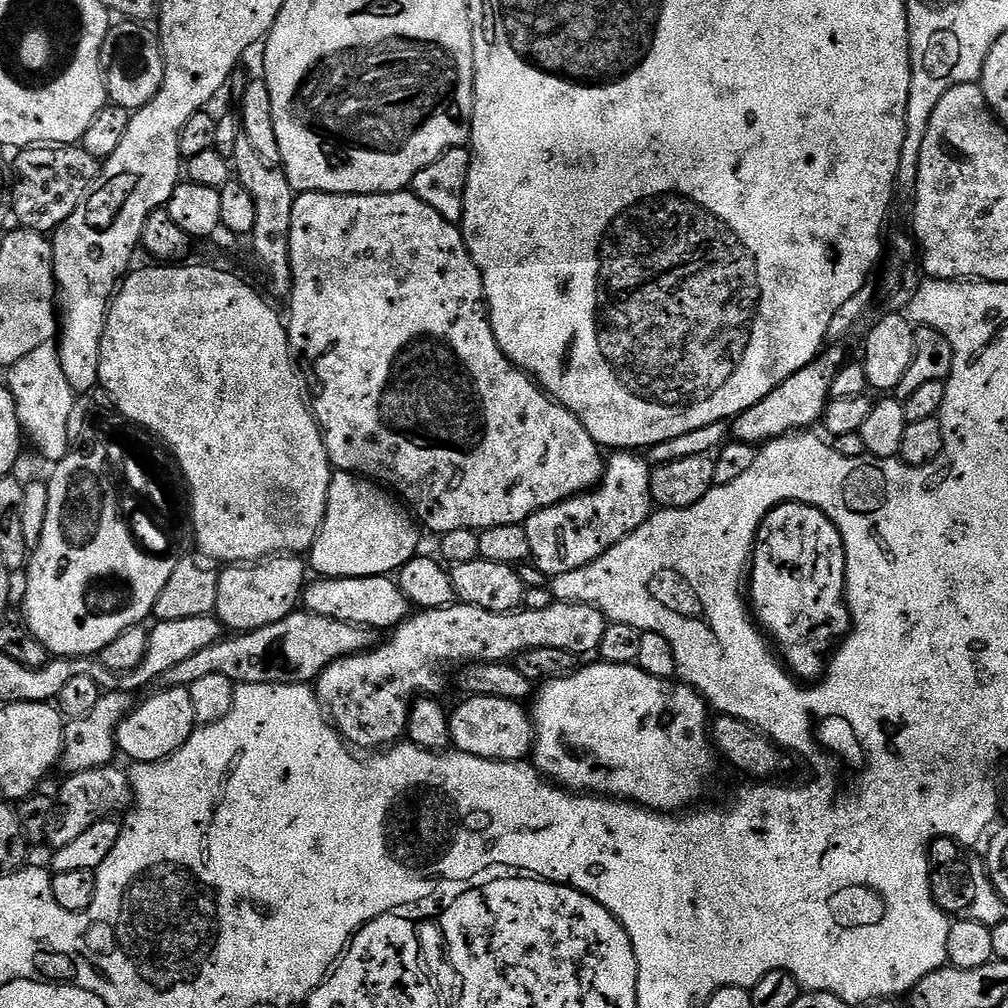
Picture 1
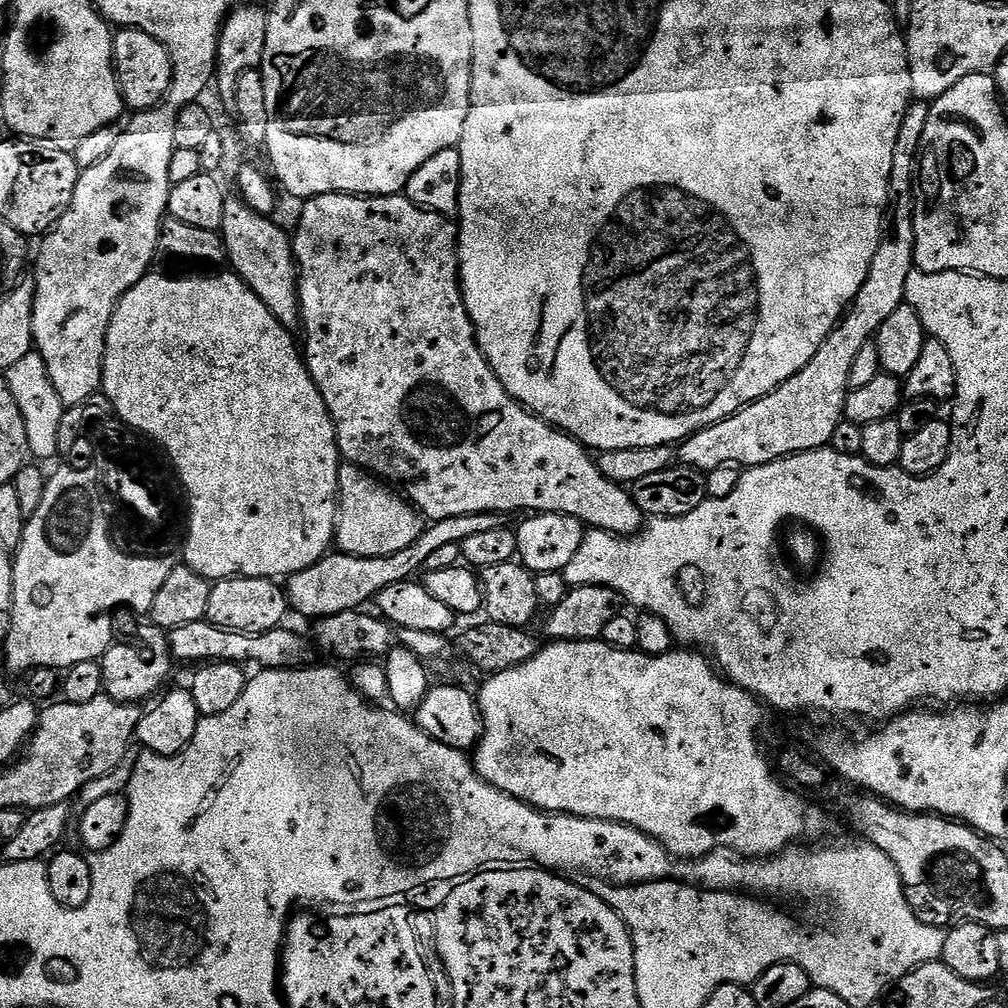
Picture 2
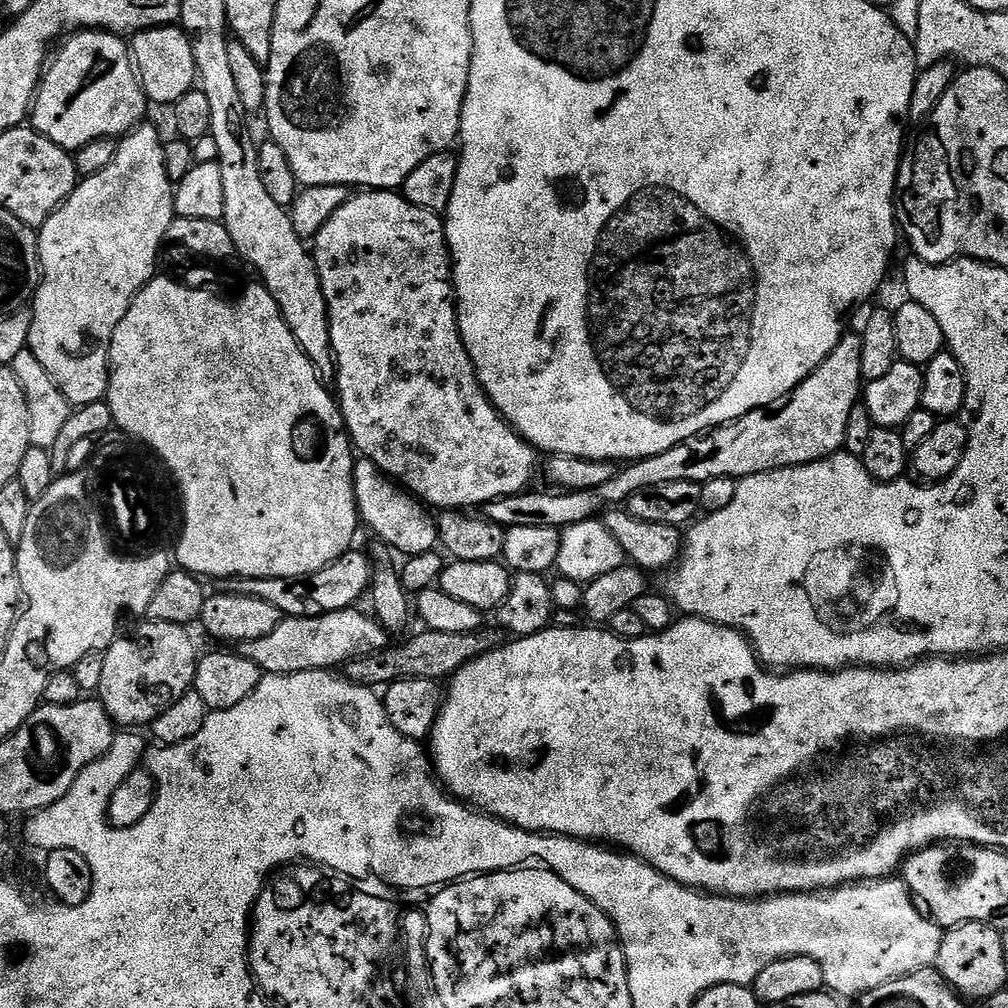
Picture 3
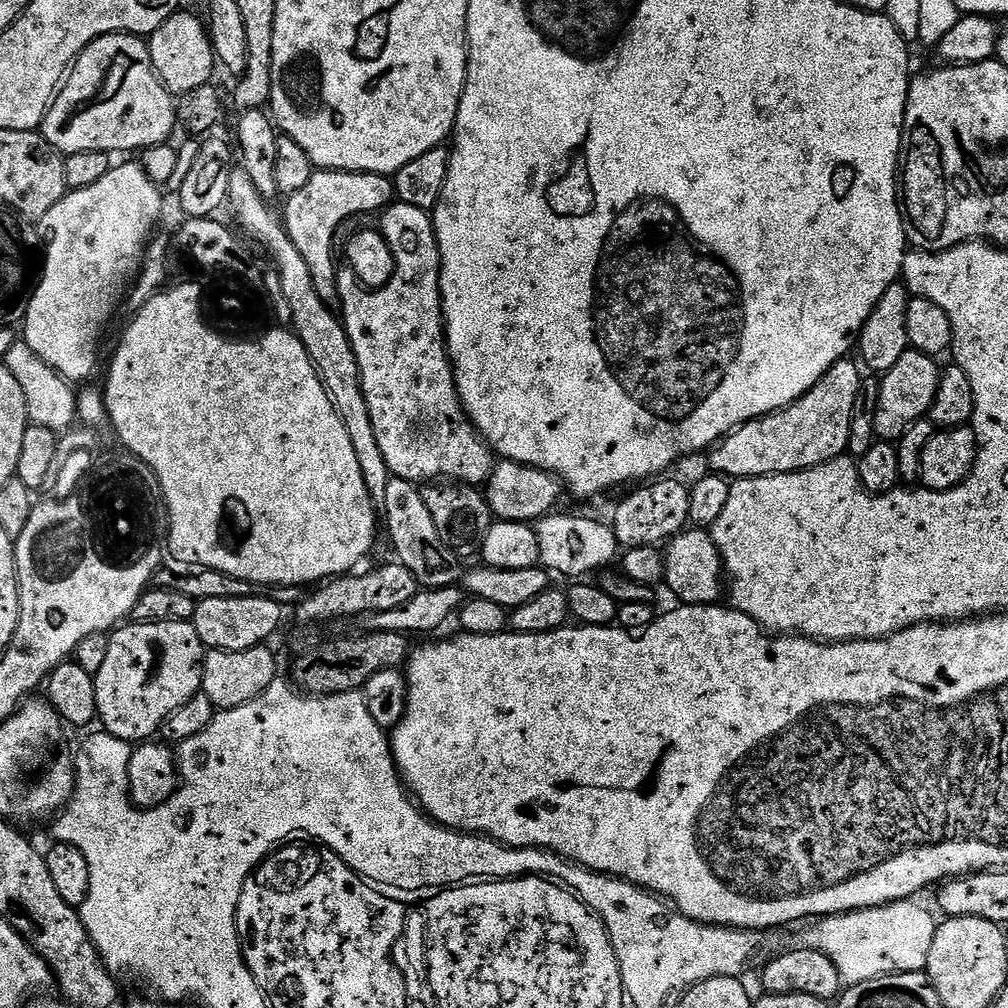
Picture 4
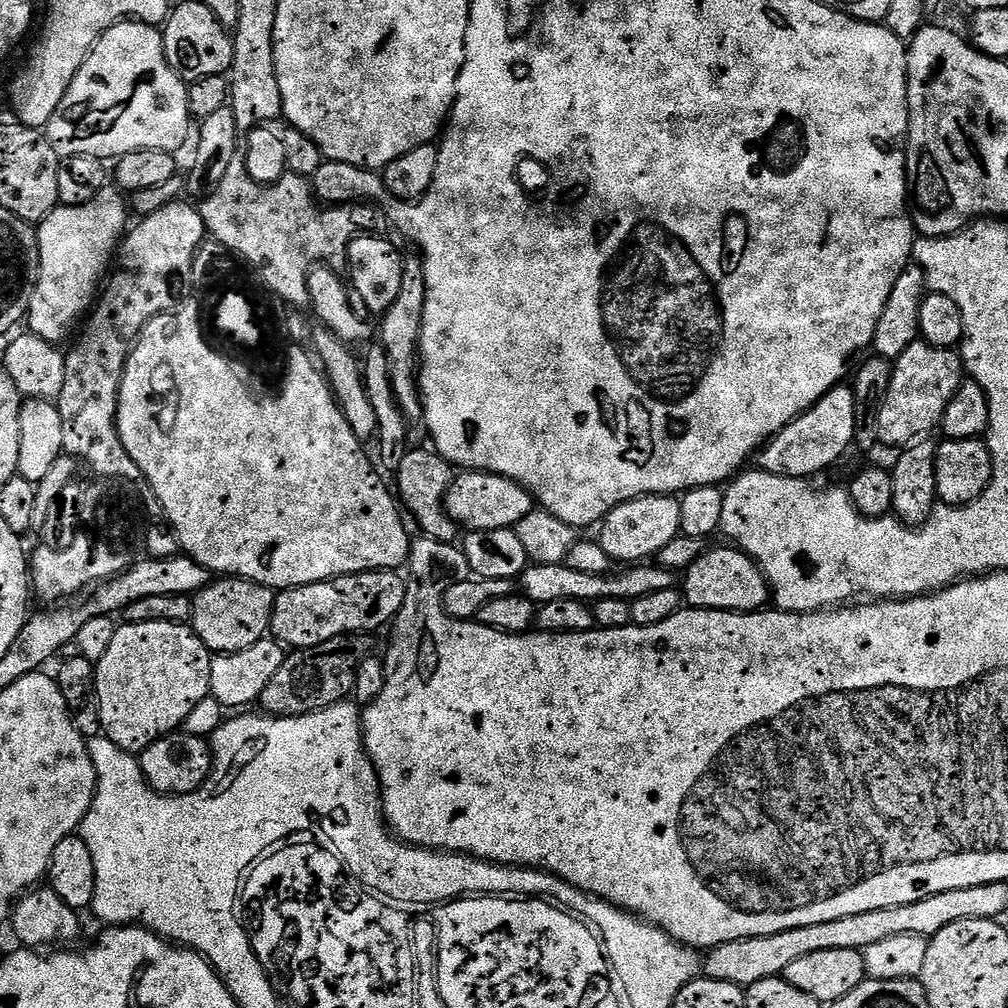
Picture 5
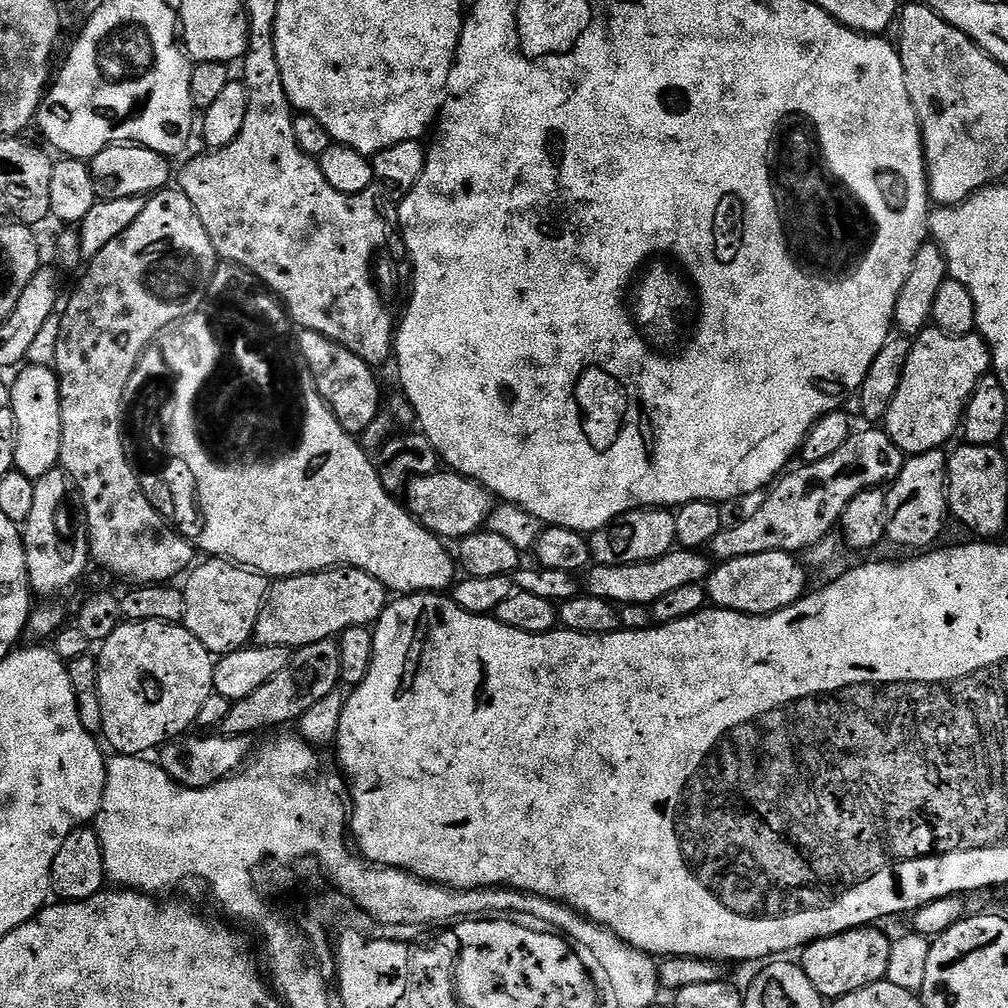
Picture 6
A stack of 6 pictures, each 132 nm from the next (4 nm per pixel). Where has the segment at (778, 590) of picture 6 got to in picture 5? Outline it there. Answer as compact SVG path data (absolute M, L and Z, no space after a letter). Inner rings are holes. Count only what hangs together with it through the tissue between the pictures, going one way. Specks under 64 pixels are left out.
M735 546L709 547L682 573L682 591L687 607L723 612L759 612L769 603L768 578L760 565Z

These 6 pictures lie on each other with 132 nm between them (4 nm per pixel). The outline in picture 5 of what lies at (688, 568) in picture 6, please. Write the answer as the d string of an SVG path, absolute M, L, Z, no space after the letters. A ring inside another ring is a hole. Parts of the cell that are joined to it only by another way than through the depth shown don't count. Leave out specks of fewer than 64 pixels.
M567 562L563 564L533 563L524 569L522 592L537 606L546 602L554 602L554 598L574 598L585 602L622 599L631 602L643 598L645 594L655 594L658 590L670 590L678 584L677 573L652 562L640 562L620 571L624 572L613 570L604 574L582 574L582 570L570 570Z

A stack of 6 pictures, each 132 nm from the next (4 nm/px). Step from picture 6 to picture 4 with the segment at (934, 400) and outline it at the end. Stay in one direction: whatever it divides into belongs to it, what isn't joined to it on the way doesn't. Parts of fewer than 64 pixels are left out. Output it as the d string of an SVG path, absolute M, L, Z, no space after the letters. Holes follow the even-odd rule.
M915 350L902 354L894 370L883 373L880 380L880 397L876 407L876 436L884 442L896 442L914 422L931 413L934 394L938 394L941 365L933 357Z

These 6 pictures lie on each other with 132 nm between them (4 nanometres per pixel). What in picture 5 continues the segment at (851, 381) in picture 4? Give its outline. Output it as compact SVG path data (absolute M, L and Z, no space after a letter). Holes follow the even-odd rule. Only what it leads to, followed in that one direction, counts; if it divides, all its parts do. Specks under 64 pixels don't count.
M844 387L830 389L817 404L776 433L758 453L759 471L803 480L816 478L819 472L838 463L856 438L856 393Z

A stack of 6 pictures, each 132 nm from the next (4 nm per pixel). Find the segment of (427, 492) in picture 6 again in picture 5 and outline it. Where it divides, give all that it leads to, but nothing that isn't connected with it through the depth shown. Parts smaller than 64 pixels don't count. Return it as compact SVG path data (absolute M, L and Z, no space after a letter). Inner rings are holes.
M471 470L461 471L453 479L444 506L448 509L448 517L468 532L515 529L516 524L526 518L526 514L534 511L532 495L518 482L493 472Z

